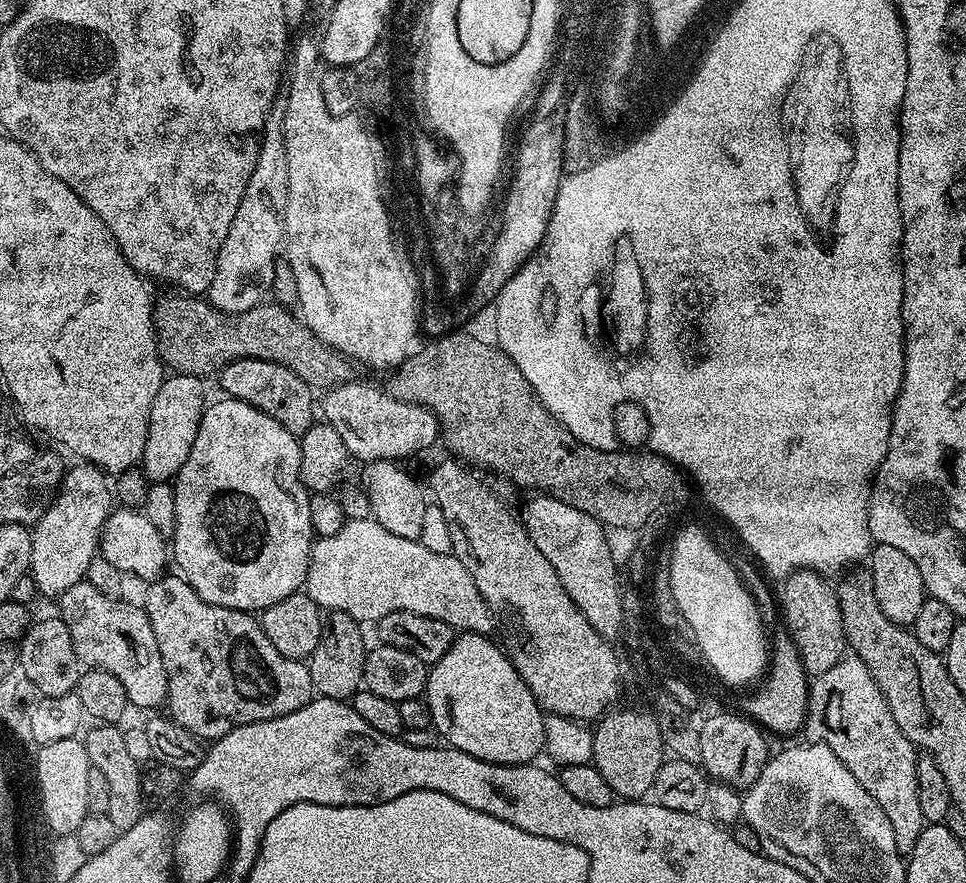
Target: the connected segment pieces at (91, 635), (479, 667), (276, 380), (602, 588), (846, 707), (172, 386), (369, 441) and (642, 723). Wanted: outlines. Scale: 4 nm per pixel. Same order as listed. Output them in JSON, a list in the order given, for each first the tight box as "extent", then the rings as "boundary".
[{"extent":[58,579,168,708],"boundary":[[[83,579],[58,597],[58,615],[66,622],[74,650],[85,669],[101,668],[106,670],[106,674],[114,674],[126,690],[129,705],[156,708],[160,704],[161,707],[168,698],[168,679],[158,654],[154,630],[150,630],[143,607],[136,605],[135,608],[124,602],[94,590],[94,586]]]},{"extent":[426,632,546,764],"boundary":[[[460,632],[459,635],[453,639],[450,650],[446,650],[446,654],[442,654],[442,658],[438,658],[438,662],[431,665],[428,672],[426,699],[430,704],[432,727],[440,733],[441,737],[443,737],[451,747],[462,750],[466,754],[470,754],[479,760],[487,760],[491,764],[530,764],[537,759],[535,757],[536,755],[541,755],[541,753],[545,751],[544,719],[546,716],[541,709],[540,703],[534,698],[530,686],[526,686],[526,682],[520,677],[516,667],[513,666],[511,658],[508,657],[507,651],[505,651],[497,641],[496,644],[492,641],[492,638],[489,638],[488,636],[479,636],[477,632]]]},{"extent":[218,360,318,437],"boundary":[[[232,360],[218,373],[220,388],[225,397],[241,400],[274,418],[294,437],[301,437],[318,420],[318,404],[312,401],[314,390],[298,374],[286,370],[278,362],[270,360]]]},{"extent":[520,493,623,638],"boundary":[[[548,493],[533,495],[520,520],[531,541],[554,566],[570,598],[605,638],[623,631],[623,604],[618,565],[611,556],[603,523],[591,512],[576,510]]]},{"extent":[806,658,926,854],"boundary":[[[855,658],[839,660],[830,670],[811,681],[808,690],[808,719],[806,732],[813,741],[825,744],[862,782],[862,790],[882,806],[890,826],[894,826],[894,842],[902,854],[911,854],[918,842],[918,834],[926,827],[922,806],[918,806],[918,749],[898,730],[894,714],[874,682],[870,670]]]},{"extent":[142,374,205,482],"boundary":[[[172,374],[165,379],[158,394],[154,394],[142,461],[142,471],[149,482],[175,481],[178,470],[182,470],[204,417],[204,384],[205,381],[198,376]]]},{"extent":[320,380,440,464],"boundary":[[[347,380],[340,385],[337,385],[335,388],[327,389],[325,391],[324,400],[321,399],[320,410],[323,416],[323,419],[330,425],[334,426],[334,430],[338,431],[338,434],[341,435],[342,442],[345,443],[349,457],[352,457],[355,461],[356,459],[362,461],[362,464],[374,463],[379,460],[391,460],[391,461],[401,461],[402,458],[406,458],[412,454],[416,454],[426,448],[432,447],[436,440],[439,441],[440,438],[440,427],[437,422],[436,415],[429,410],[429,408],[422,407],[420,404],[410,404],[404,403],[401,400],[394,398],[390,395],[385,389],[380,389],[376,386],[366,384],[364,382],[354,382],[355,380]]]},{"extent":[591,711,666,802],"boundary":[[[607,711],[595,721],[591,734],[593,738],[591,763],[595,764],[602,778],[606,778],[610,790],[614,790],[617,797],[628,802],[636,802],[647,797],[654,786],[654,778],[658,778],[658,770],[666,759],[662,734],[652,720],[639,713]]]}]

